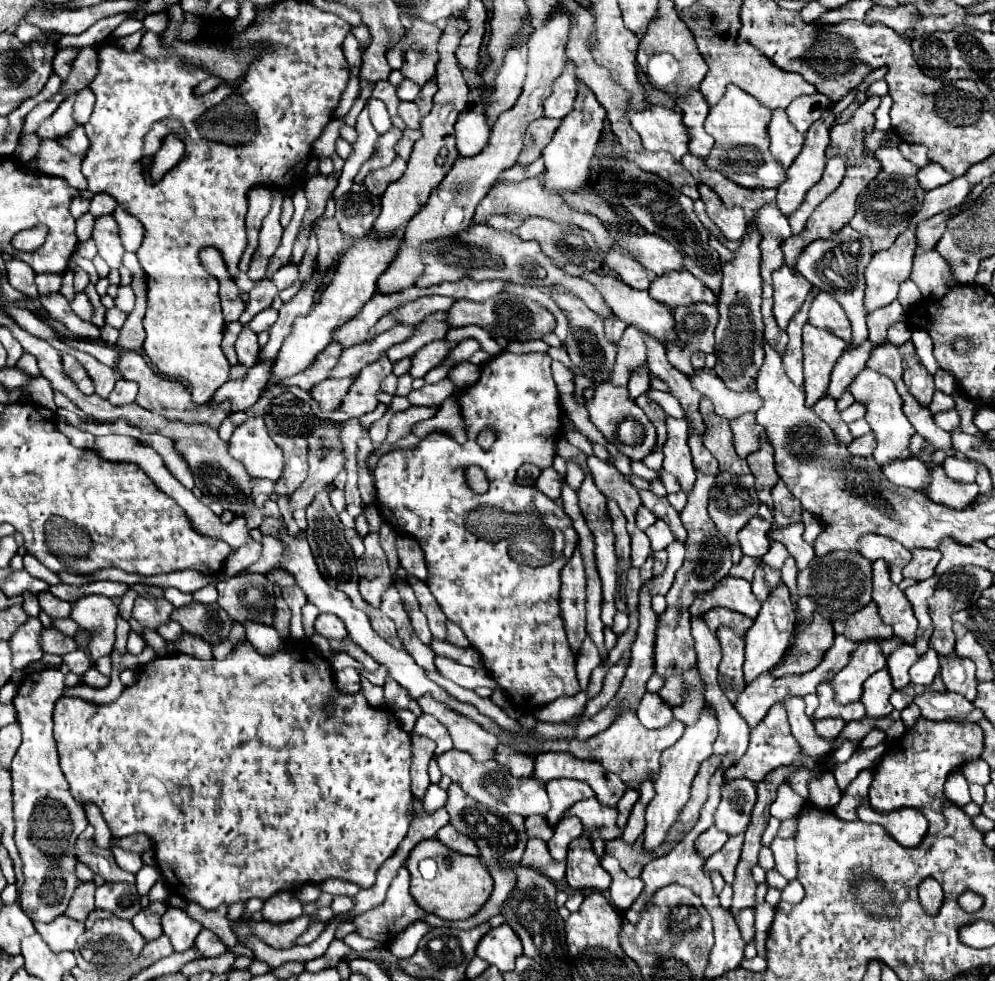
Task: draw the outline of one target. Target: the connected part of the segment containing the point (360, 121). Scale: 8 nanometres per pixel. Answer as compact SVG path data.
M365 107L361 111L361 115L357 117L357 141L353 143L353 151L349 155L349 159L345 161L345 167L343 167L343 173L339 177L339 183L335 187L335 191L332 193L334 200L339 199L341 195L345 195L351 187L353 187L355 175L357 171L361 169L361 165L369 159L369 155L375 153L375 143L379 139L377 131L373 129L371 121L369 121L369 109Z

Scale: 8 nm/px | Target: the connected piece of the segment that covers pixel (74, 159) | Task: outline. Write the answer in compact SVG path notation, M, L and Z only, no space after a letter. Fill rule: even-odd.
M41 141L37 159L41 173L63 177L65 181L69 181L69 185L85 189L85 177L81 175L83 155L71 155L57 141Z

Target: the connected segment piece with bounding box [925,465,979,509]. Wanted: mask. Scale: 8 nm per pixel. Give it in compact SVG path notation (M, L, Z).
M941 465L929 467L929 483L925 485L925 495L931 501L963 509L965 505L969 505L969 501L973 501L973 497L977 497L977 493L979 493L977 483L953 481L945 475Z

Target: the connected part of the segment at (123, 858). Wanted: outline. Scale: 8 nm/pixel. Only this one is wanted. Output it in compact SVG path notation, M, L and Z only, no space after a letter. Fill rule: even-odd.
M117 845L111 847L113 849L113 855L117 864L125 871L129 873L137 873L141 867L143 867L143 861L141 861L141 854L125 851L125 849L119 849Z

